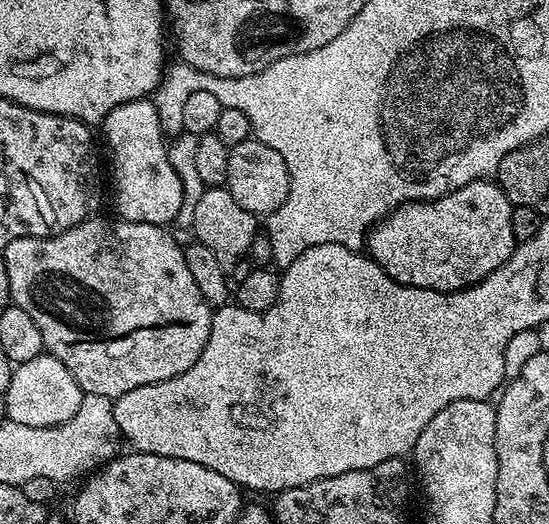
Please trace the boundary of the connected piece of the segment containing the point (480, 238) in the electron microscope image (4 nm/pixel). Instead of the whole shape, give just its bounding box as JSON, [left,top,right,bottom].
[366,179,517,292]

